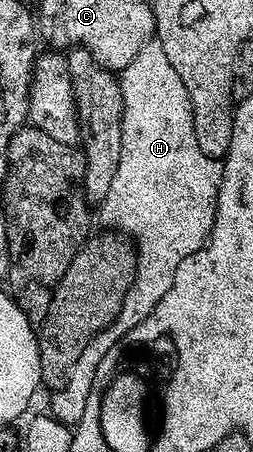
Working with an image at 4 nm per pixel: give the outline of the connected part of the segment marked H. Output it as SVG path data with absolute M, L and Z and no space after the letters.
M151 39L140 47L139 53L133 57L128 67L120 70L122 82L122 98L124 99L124 119L122 120L122 146L120 147L120 167L116 167L116 179L112 179L112 187L108 195L101 201L103 226L111 230L125 233L134 242L138 250L138 270L136 279L124 295L124 303L120 307L120 315L107 329L102 329L88 343L90 353L106 352L106 345L115 345L132 327L144 323L152 311L156 311L156 303L168 295L172 283L176 279L176 267L188 259L196 251L200 251L210 237L216 219L218 192L222 182L222 161L204 155L200 151L200 143L196 143L194 130L194 112L188 95L188 87L184 87L184 79L180 79L176 67L164 55L164 47Z

